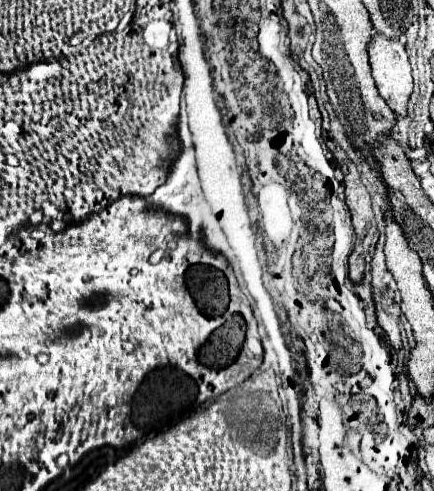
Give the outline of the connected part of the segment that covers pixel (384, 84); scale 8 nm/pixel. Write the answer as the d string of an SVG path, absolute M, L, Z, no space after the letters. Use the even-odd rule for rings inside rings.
M375 33L369 41L369 65L373 69L379 95L385 99L385 103L397 115L407 115L413 79L403 41L387 39L385 35Z

